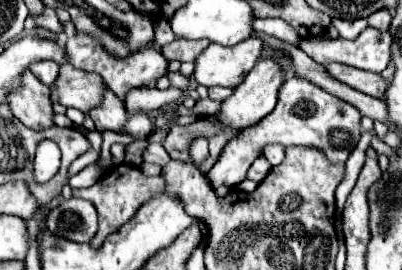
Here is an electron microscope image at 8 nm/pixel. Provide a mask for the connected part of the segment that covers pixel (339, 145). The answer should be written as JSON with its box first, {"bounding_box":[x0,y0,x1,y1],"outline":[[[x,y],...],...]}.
{"bounding_box":[206,78,360,188],"outline":[[[290,78],[282,84],[278,92],[276,108],[266,118],[262,118],[262,122],[234,136],[224,146],[218,162],[206,176],[212,182],[212,186],[226,184],[228,188],[234,188],[244,180],[246,170],[262,154],[262,148],[270,144],[314,146],[316,150],[322,150],[330,162],[346,162],[348,154],[356,148],[358,138],[360,138],[360,112],[352,104],[324,92],[322,88],[302,78]]]}

